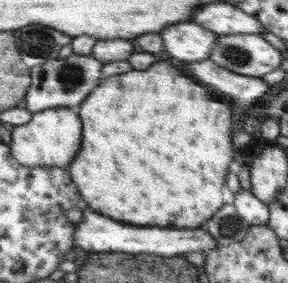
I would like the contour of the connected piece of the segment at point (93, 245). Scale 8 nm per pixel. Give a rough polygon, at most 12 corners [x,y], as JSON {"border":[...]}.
{"border":[[88,207],[74,238],[89,253],[172,257],[219,248],[202,228],[132,227]]}

